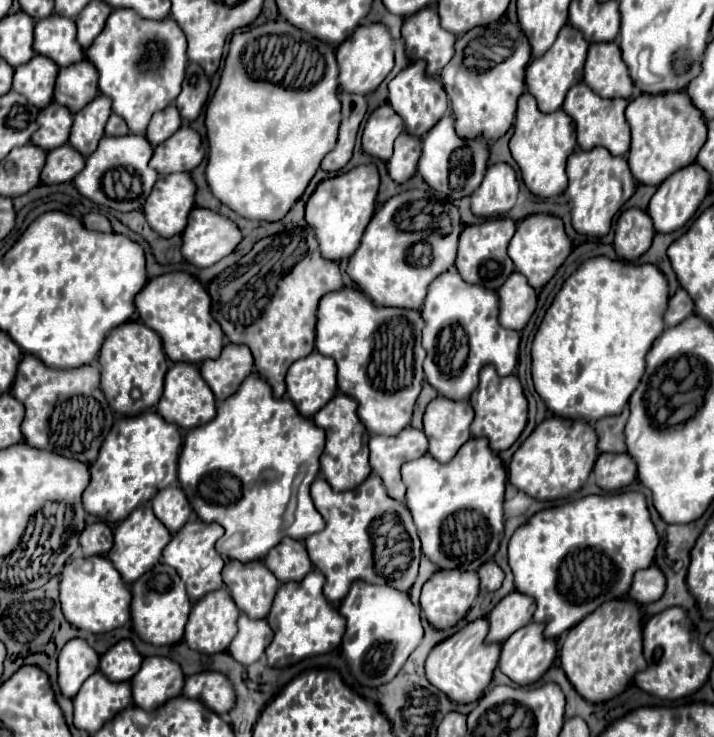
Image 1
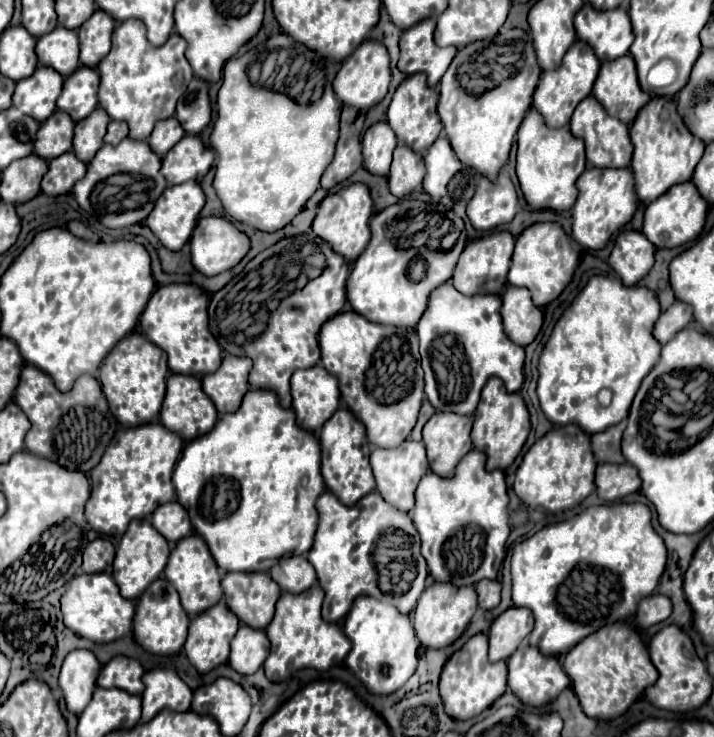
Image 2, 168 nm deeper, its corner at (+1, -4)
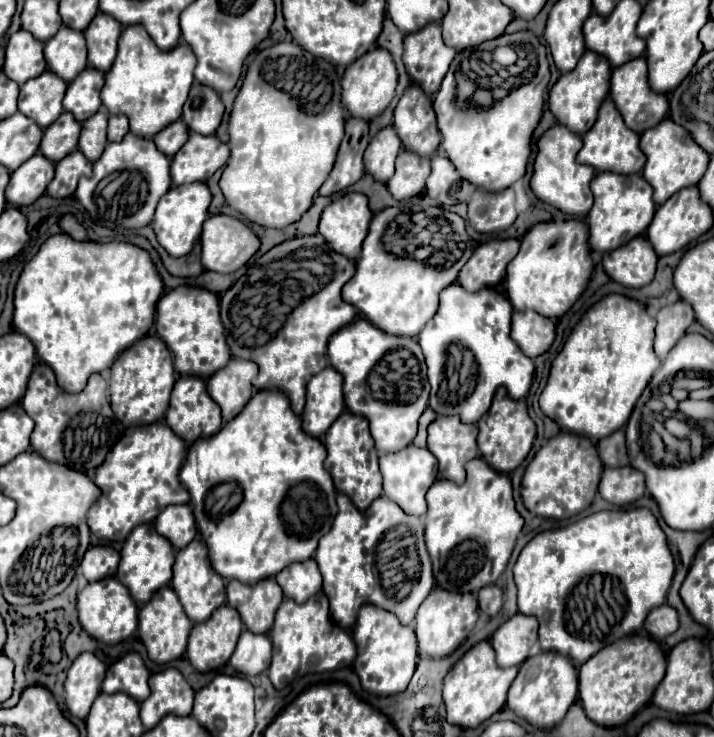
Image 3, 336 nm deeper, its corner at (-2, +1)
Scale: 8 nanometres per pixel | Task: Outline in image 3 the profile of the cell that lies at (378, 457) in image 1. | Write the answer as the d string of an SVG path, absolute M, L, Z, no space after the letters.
M408 444L406 448L390 454L380 456L380 474L384 478L384 496L394 500L404 512L422 516L426 512L426 500L424 494L430 488L430 484L436 480L436 458L428 448L418 448L414 444Z

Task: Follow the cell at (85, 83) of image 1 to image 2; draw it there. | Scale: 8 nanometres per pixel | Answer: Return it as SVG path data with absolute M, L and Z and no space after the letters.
M79 67L63 83L63 93L57 99L57 109L63 109L73 121L81 121L97 107L99 73L91 67Z

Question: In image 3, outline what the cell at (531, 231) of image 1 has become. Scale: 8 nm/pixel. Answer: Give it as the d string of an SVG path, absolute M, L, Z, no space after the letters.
M540 222L524 234L520 252L508 264L508 298L516 310L534 308L542 316L558 318L570 310L570 306L586 288L592 274L592 266L594 264L590 258L590 246L586 244L584 222Z

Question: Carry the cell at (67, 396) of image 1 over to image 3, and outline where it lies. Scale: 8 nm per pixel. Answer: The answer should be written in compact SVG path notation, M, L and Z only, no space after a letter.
M40 362L32 370L28 390L22 398L22 406L36 422L36 428L30 436L32 450L50 462L80 470L90 478L94 478L94 472L98 464L102 464L112 440L120 438L120 422L110 410L108 382L100 374L92 374L82 392L68 394L58 388L52 368Z

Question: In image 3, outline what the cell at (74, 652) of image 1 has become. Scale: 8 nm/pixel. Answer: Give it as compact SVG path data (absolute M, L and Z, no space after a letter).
M82 652L68 670L64 682L66 706L72 716L86 718L94 698L100 692L102 676L106 674L104 662L100 662L92 652Z

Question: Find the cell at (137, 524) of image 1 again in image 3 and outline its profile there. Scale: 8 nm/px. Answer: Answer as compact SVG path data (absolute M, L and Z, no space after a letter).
M140 524L138 528L134 528L134 532L130 532L130 536L126 538L120 554L122 554L122 560L120 560L116 578L122 580L122 584L126 584L126 588L130 590L136 602L144 604L146 600L150 600L152 592L156 592L158 588L170 582L172 564L174 564L174 548L170 540L158 534L152 524Z

